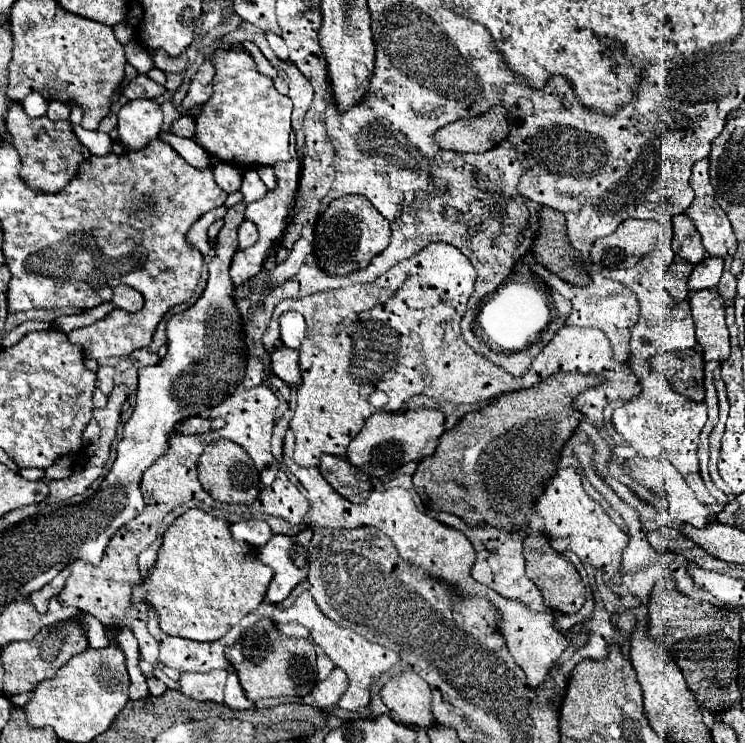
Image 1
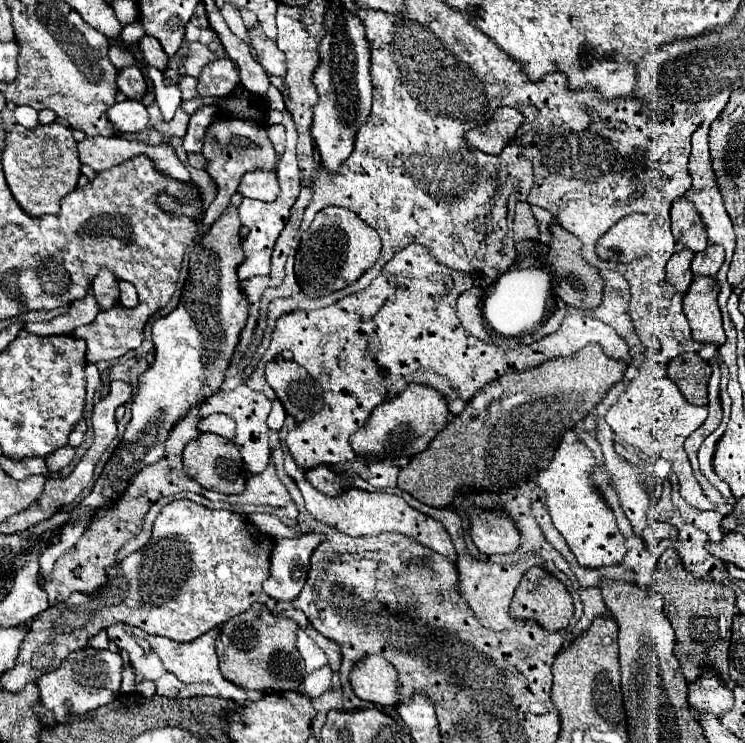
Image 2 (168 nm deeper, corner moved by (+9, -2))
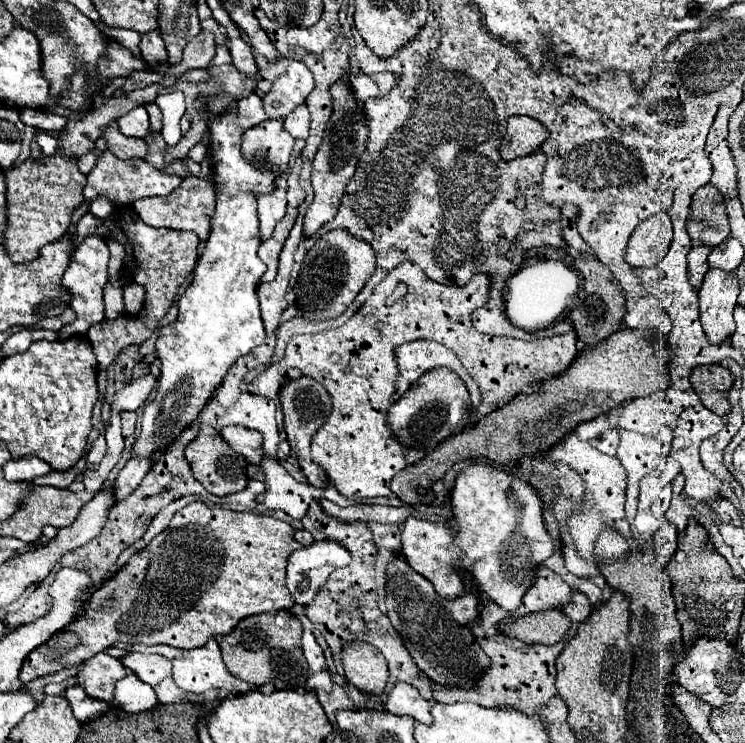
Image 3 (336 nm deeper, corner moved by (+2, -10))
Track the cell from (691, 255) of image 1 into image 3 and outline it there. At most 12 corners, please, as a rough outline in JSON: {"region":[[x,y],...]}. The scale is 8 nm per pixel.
{"region":[[715,186],[693,194],[685,228],[695,244],[729,238],[723,196]]}

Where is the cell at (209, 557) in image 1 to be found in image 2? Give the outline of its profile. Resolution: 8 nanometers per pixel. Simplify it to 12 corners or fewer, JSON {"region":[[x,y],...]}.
{"region":[[174,500],[28,624],[18,692],[114,624],[192,642],[270,596],[274,538]]}

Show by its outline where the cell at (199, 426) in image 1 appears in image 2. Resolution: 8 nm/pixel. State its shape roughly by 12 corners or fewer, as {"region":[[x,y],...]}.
{"region":[[212,414],[198,424],[200,432],[220,434],[236,442],[236,422]]}

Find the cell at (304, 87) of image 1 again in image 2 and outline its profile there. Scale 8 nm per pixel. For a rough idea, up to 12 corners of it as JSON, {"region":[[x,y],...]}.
{"region":[[260,26],[248,30],[258,62],[284,78],[286,64],[278,46]]}

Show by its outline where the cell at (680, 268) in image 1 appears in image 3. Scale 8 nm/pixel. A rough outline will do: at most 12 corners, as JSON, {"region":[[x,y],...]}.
{"region":[[695,244],[687,254],[689,284],[699,288],[711,248]]}

